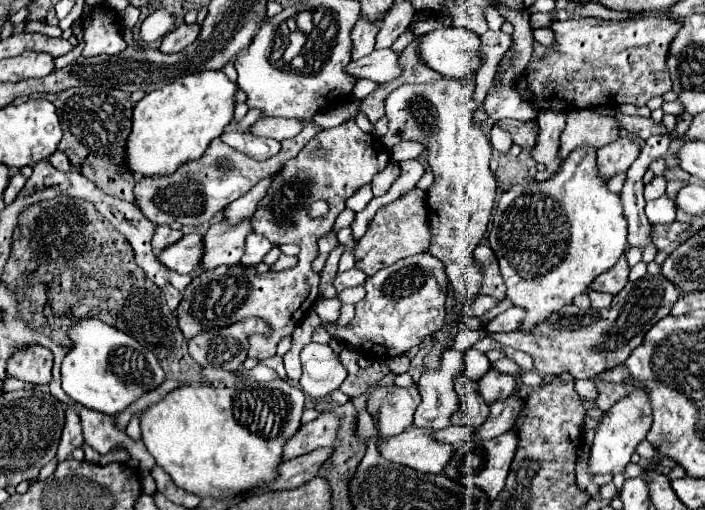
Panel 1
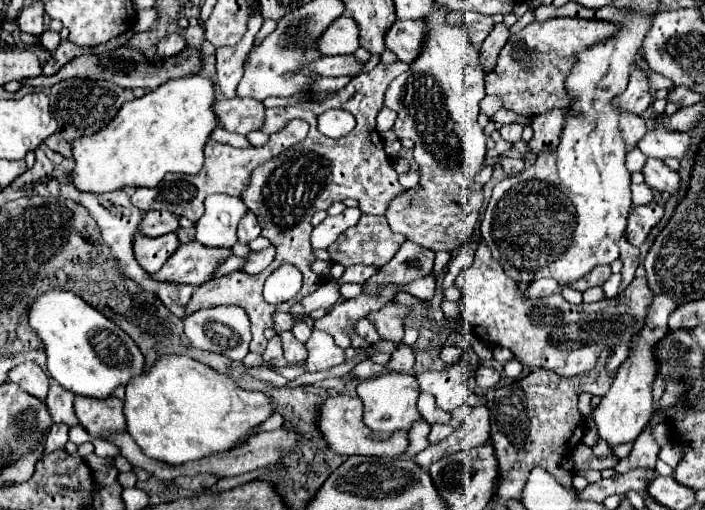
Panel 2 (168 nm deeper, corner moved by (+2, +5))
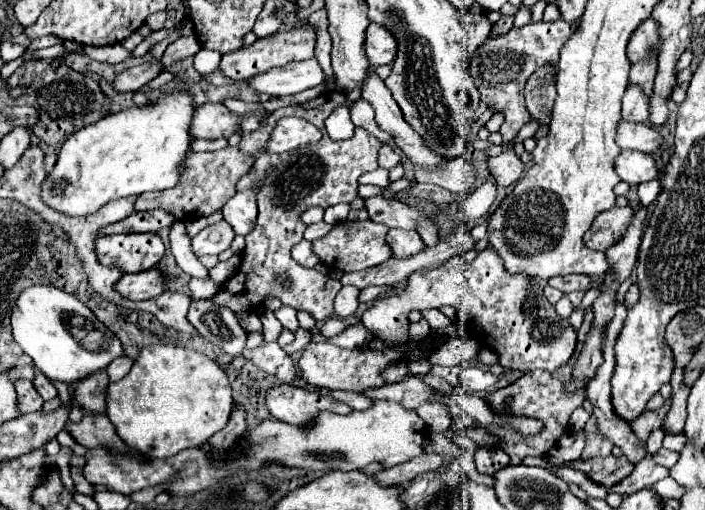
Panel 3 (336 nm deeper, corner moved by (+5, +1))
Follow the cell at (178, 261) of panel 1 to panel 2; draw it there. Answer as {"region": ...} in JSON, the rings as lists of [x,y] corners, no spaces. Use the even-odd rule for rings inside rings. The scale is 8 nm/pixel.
{"region":[[[168,233],[162,237],[154,237],[154,239],[136,235],[136,239],[134,239],[136,259],[142,265],[142,269],[146,269],[150,273],[160,271],[160,267],[174,255],[176,247],[180,247],[176,233]]]}

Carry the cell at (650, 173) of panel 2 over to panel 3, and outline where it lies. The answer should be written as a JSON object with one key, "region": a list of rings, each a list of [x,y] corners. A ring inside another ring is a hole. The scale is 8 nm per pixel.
{"region":[[[621,149],[621,153],[615,159],[615,171],[621,177],[621,181],[629,185],[639,185],[659,177],[659,171],[655,169],[655,159],[651,155],[625,149]]]}

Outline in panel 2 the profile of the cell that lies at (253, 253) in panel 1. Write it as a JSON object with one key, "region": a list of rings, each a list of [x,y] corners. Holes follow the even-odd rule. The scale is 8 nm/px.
{"region":[[[248,213],[238,225],[238,243],[250,243],[260,235],[260,225],[254,213]]]}

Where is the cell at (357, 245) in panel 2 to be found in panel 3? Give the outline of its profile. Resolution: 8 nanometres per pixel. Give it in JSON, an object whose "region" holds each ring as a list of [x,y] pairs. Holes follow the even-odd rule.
{"region":[[[341,221],[341,223],[335,223],[333,229],[325,237],[315,239],[311,245],[313,245],[311,247],[313,253],[319,257],[321,263],[333,265],[333,267],[341,269],[343,273],[377,267],[393,255],[391,247],[385,241],[385,225],[373,223],[373,221]]]}

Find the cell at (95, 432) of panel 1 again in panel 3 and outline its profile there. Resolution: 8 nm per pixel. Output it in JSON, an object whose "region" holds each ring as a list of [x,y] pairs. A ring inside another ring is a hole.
{"region":[[[97,371],[89,379],[81,379],[75,391],[75,403],[83,407],[85,413],[105,413],[105,387],[109,383],[107,371]]]}

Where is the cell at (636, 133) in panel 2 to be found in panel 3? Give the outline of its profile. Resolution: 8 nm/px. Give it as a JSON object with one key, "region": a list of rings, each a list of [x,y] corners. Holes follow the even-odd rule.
{"region":[[[629,85],[623,99],[621,99],[621,117],[627,121],[639,121],[645,123],[649,117],[649,107],[647,107],[647,97],[637,85]]]}

